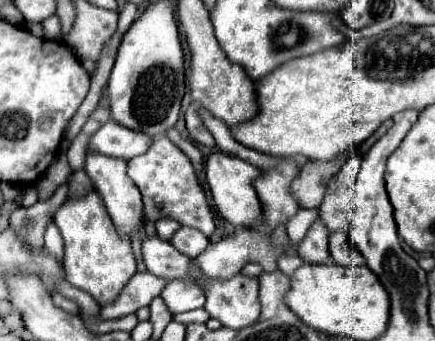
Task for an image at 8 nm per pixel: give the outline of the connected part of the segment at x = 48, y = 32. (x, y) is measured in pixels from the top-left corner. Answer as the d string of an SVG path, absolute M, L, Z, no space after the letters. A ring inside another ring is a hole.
M56 16L46 18L46 22L42 22L42 32L46 40L60 40L60 32L62 32L60 20Z

